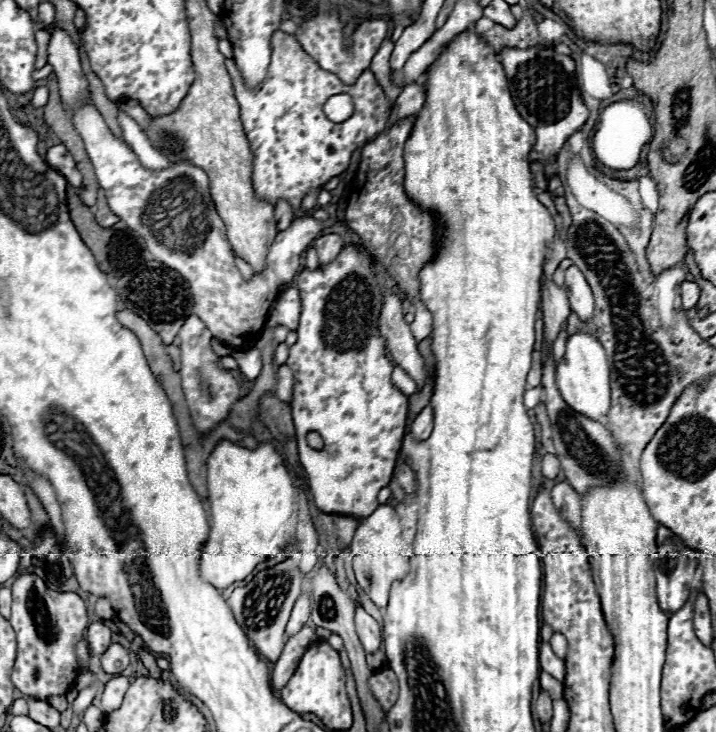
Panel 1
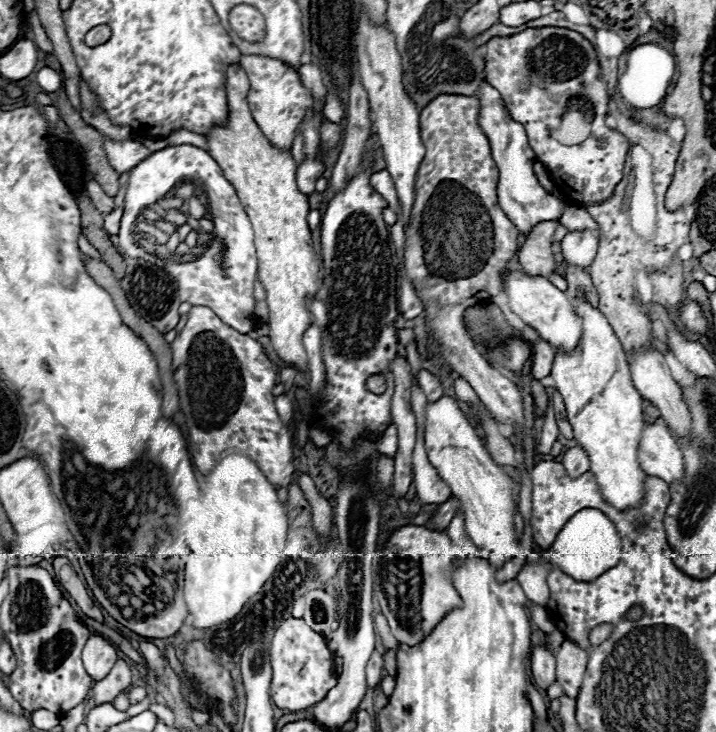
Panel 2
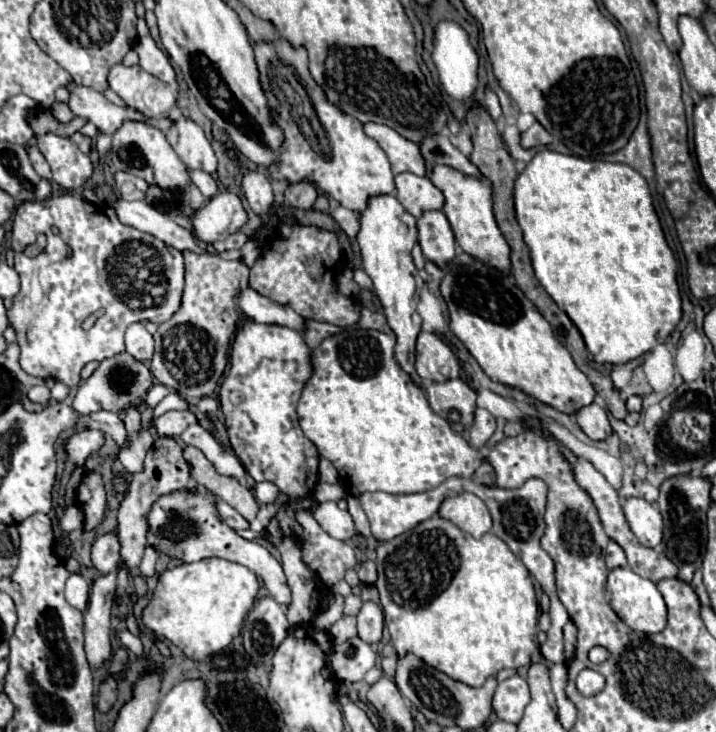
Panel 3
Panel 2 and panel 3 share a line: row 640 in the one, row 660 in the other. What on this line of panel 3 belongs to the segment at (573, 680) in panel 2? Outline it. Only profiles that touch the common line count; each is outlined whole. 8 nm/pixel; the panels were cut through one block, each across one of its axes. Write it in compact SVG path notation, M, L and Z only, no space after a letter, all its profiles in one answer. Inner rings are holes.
M568 622L564 626L564 662L568 664L568 660L572 660L574 652L576 652L576 626L572 622Z

